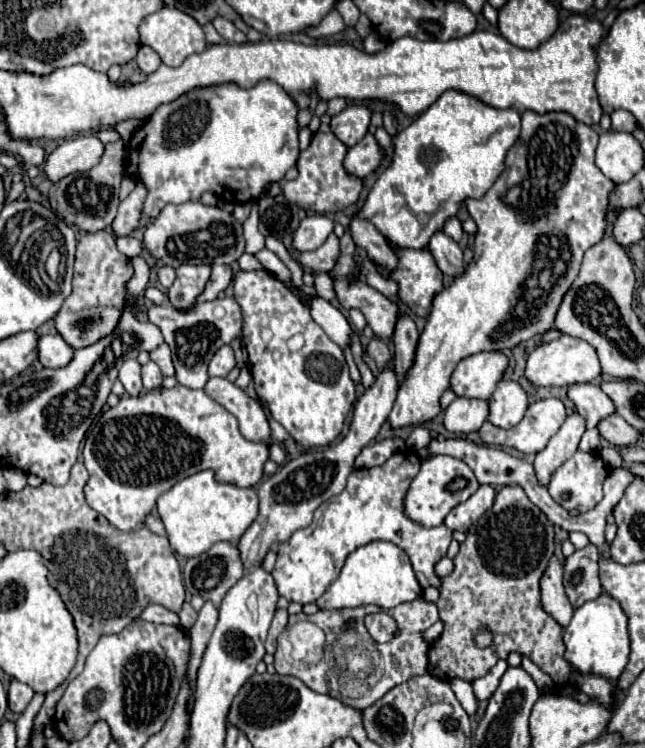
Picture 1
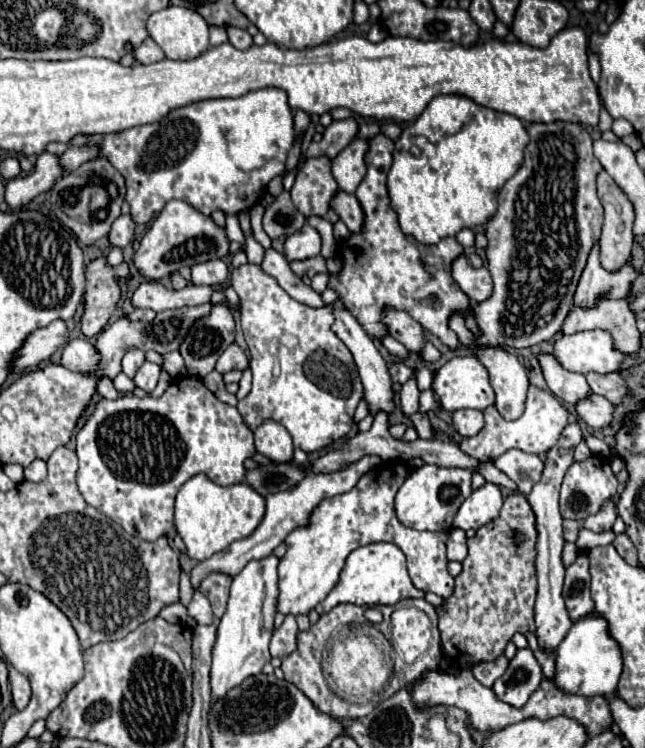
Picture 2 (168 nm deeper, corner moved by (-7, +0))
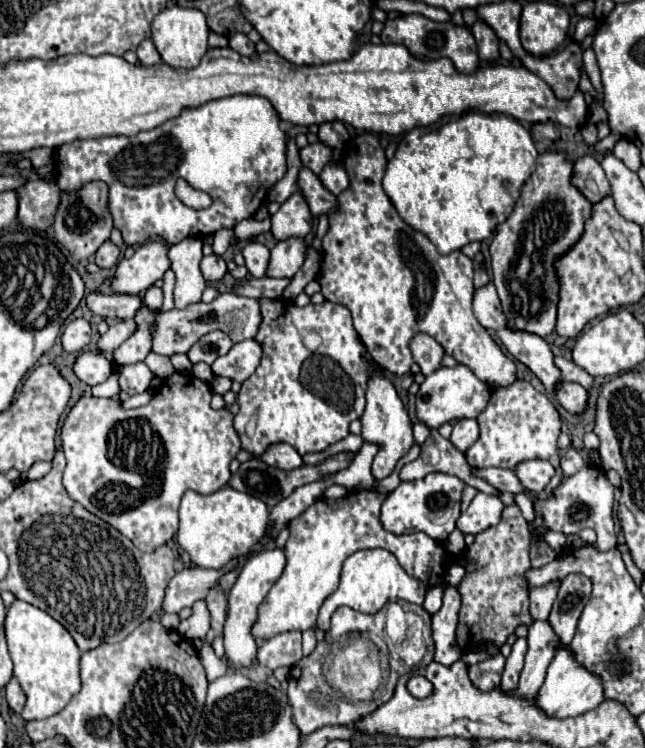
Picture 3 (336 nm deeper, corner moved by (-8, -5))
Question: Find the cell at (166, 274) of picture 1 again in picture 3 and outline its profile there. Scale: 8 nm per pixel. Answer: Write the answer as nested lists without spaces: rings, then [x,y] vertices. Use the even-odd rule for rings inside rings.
[[[184,238],[182,242],[168,248],[170,268],[176,272],[174,286],[174,302],[176,308],[186,308],[200,300],[206,280],[200,274],[200,258],[202,258],[202,242],[200,238]]]

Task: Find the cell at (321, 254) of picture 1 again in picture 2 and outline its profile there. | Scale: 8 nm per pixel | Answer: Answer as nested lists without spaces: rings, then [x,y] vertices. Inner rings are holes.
[[[315,255],[315,257],[309,257],[309,259],[303,259],[303,261],[291,261],[291,269],[303,277],[315,277],[317,273],[325,273],[325,259],[321,255]]]

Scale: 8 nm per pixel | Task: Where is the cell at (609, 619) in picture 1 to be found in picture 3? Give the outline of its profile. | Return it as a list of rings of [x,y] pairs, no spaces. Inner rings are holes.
[[[560,648],[548,668],[546,680],[542,688],[536,694],[536,706],[550,718],[568,718],[568,716],[580,716],[588,710],[594,710],[604,700],[600,678],[596,674],[588,674],[574,658],[568,654],[566,648]]]

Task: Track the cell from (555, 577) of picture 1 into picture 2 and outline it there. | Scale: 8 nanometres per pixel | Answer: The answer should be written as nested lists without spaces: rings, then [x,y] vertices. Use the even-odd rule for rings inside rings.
[[[569,423],[557,445],[549,449],[545,455],[545,469],[541,479],[535,483],[533,491],[529,493],[527,501],[531,503],[535,517],[537,517],[537,529],[539,529],[539,541],[537,541],[537,579],[539,579],[539,591],[537,591],[537,601],[535,601],[535,623],[537,623],[537,639],[541,649],[557,649],[557,645],[563,641],[567,631],[571,629],[573,621],[567,613],[561,589],[563,589],[563,577],[565,577],[565,565],[561,561],[563,553],[563,517],[559,513],[559,487],[563,481],[565,471],[573,463],[573,449],[577,443],[583,439],[583,431],[579,423]]]

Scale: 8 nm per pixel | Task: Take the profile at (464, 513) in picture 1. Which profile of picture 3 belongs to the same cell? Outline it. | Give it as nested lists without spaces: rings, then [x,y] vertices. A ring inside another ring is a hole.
[[[478,492],[470,502],[468,510],[460,514],[460,518],[456,520],[456,528],[462,534],[478,534],[490,526],[496,526],[500,522],[502,510],[504,504],[500,502],[498,496]]]

